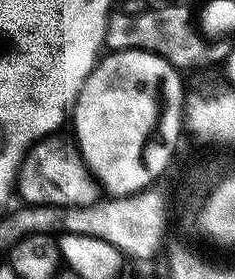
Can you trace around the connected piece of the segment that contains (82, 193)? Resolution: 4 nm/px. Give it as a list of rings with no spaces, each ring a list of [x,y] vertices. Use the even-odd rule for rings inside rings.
[[[50,136],[36,142],[21,161],[21,171],[17,174],[16,193],[21,194],[20,201],[31,206],[89,206],[98,201],[99,183],[89,165],[81,158],[81,152],[72,141],[62,136]]]

